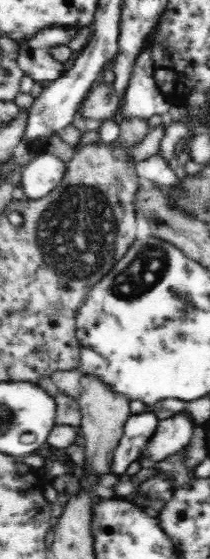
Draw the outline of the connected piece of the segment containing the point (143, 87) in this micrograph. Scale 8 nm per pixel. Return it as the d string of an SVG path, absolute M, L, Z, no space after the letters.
M144 46L134 63L129 87L121 101L120 118L122 122L132 118L147 120L154 115L166 116L172 106L155 83L150 52Z

